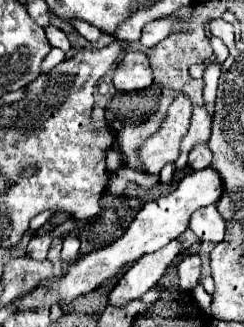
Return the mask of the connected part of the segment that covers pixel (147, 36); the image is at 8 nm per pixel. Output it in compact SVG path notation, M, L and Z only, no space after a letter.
M164 19L164 21L150 21L146 27L144 27L144 31L142 31L142 37L140 37L140 45L144 47L144 49L152 49L156 43L160 43L166 35L170 35L172 33L172 29L176 31L176 27L178 27L178 19L176 19L176 23L174 23L174 19L172 21L168 21L168 19Z

